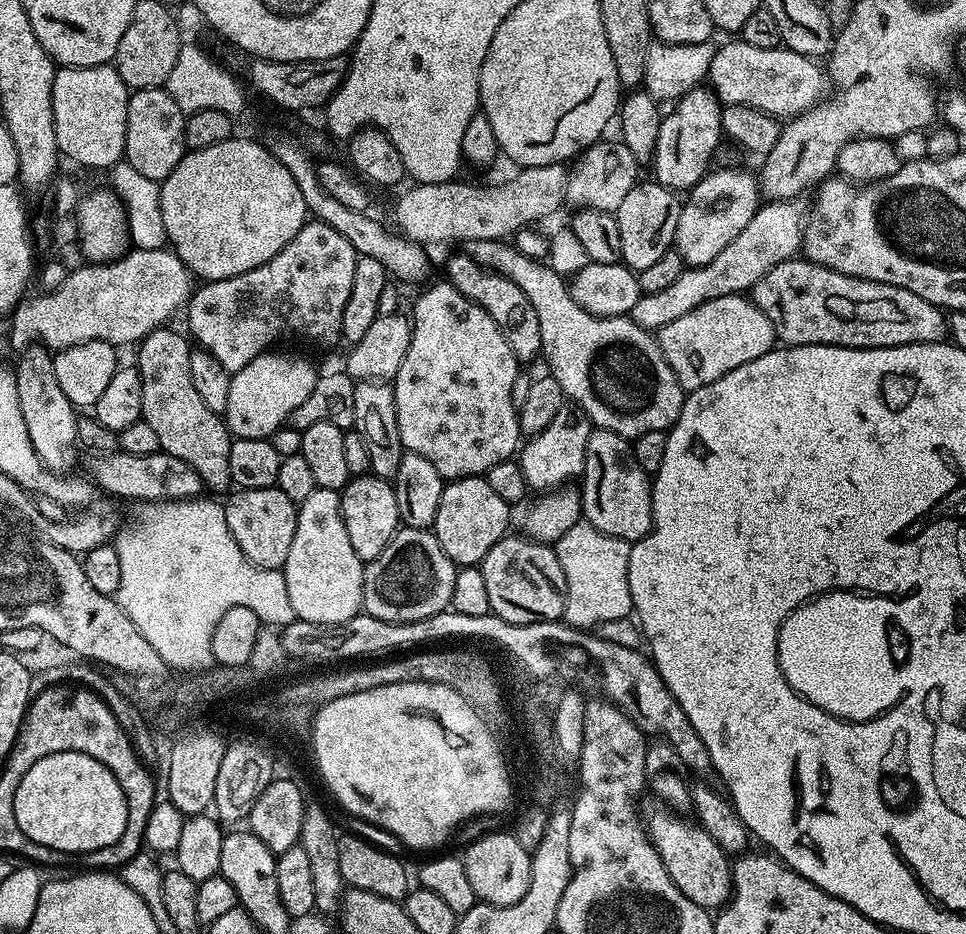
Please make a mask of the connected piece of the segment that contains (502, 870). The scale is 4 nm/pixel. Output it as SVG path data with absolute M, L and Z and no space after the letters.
M511 831L492 832L489 836L480 836L465 852L462 852L466 878L470 878L470 887L477 901L493 904L499 908L514 906L530 886L532 857L529 849L523 848Z

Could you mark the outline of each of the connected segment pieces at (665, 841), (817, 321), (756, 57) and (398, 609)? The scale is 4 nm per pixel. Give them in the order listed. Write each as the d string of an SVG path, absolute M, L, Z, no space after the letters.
M659 806L646 818L646 831L652 845L658 850L674 886L698 906L719 910L728 903L732 891L732 868L727 851L706 830L691 819L683 820L668 806Z
M793 258L774 266L750 290L752 303L766 314L777 337L785 345L833 344L839 348L897 348L907 344L939 344L948 336L948 322L945 313L938 306L882 282L866 278L854 278L833 268L814 263L807 258Z
M741 40L719 45L711 60L708 80L723 105L754 108L777 120L789 120L815 107L821 101L823 71L811 57L786 47L763 50Z
M401 527L386 550L382 550L378 558L367 561L363 611L369 616L395 624L409 624L430 618L451 605L456 569L457 565L442 550L435 531Z

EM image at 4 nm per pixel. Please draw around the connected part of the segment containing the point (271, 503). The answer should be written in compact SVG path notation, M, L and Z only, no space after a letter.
M278 487L262 490L241 488L233 491L228 498L224 504L226 526L230 526L230 534L234 534L234 542L238 542L242 554L260 568L283 569L286 554L290 554L290 542L294 542L298 505L286 498Z

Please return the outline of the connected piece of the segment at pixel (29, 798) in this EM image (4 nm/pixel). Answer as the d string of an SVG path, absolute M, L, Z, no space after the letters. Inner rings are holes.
M59 752L58 754L50 754L46 758L38 758L38 762L34 762L34 766L30 766L30 770L26 770L26 778L22 778L22 782L18 782L18 790L14 794L14 816L16 827L22 830L25 839L37 843L40 849L48 851L49 848L52 852L87 854L94 850L102 850L102 846L114 846L114 842L118 842L118 838L122 838L122 830L126 830L127 802L123 796L122 787L114 778L114 774L97 759L78 752Z

